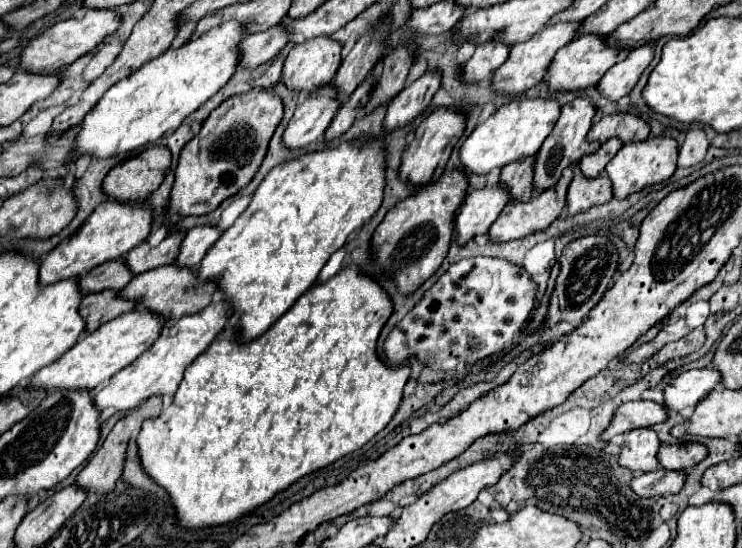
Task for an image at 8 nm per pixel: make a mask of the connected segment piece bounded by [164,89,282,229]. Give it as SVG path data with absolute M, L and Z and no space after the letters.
M268 89L250 91L226 99L216 107L210 117L202 123L200 133L182 149L176 167L176 179L170 191L166 229L170 229L170 217L180 215L206 215L214 211L224 199L236 195L242 187L250 183L258 171L268 141L282 119L282 101Z

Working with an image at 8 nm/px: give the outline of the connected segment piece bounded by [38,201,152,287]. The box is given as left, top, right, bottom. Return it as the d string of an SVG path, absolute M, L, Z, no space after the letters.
M104 201L96 207L96 211L88 217L88 221L72 235L60 241L40 263L38 283L52 285L62 279L78 279L84 273L90 273L94 267L102 265L104 261L120 259L124 253L134 249L136 245L144 243L150 233L152 211L148 205L132 205L120 201Z

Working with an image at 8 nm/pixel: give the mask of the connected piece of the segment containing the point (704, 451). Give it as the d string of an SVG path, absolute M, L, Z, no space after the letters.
M682 443L682 445L662 445L658 451L660 465L670 471L692 469L708 457L708 447L702 443Z

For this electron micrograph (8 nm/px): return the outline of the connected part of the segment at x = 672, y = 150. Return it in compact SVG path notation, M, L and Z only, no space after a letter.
M654 137L642 143L624 145L616 153L616 157L606 165L606 173L612 181L612 195L616 199L626 199L628 195L642 191L644 187L650 187L654 183L666 183L676 171L676 159L678 159L678 145L670 137Z

